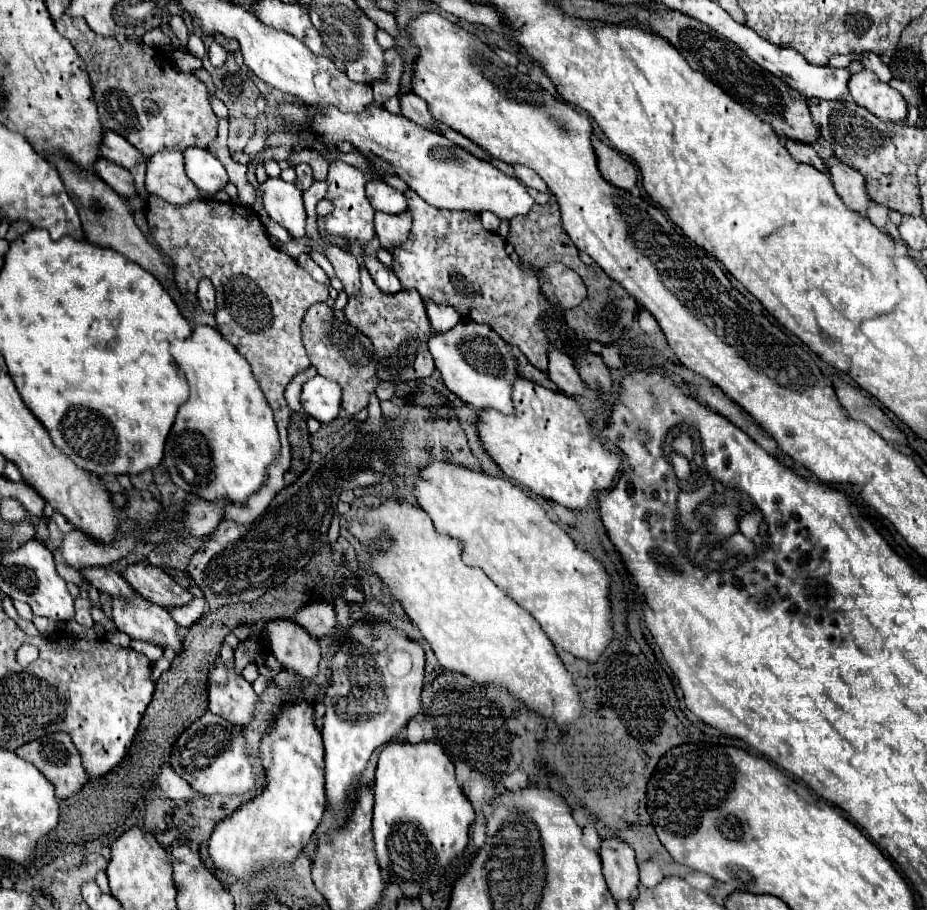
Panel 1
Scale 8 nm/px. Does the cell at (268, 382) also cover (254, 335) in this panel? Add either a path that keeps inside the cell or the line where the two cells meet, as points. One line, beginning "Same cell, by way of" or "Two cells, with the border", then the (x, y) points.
Same cell, by way of (255, 359)

